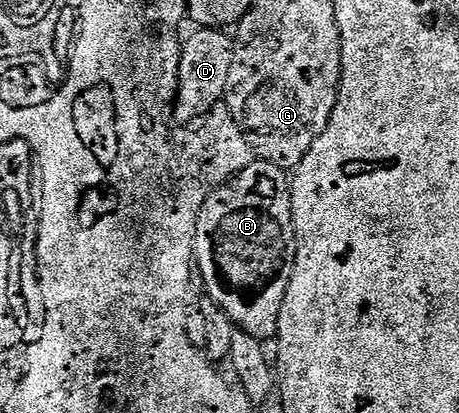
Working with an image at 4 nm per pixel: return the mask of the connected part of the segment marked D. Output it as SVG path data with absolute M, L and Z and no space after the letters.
M203 27L196 30L190 38L184 43L183 58L179 66L178 91L175 96L173 115L178 118L179 123L188 124L192 121L205 117L219 102L218 101L226 92L236 60L236 44L227 35L227 31L220 28Z

